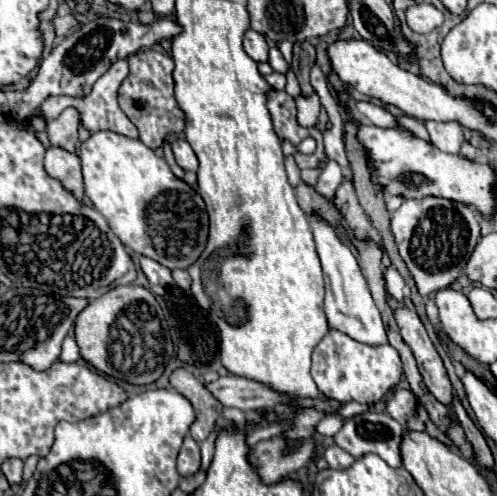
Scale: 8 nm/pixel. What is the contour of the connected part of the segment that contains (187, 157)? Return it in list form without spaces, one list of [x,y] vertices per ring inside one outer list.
[[[182,137],[174,139],[172,141],[172,151],[174,151],[174,159],[176,163],[184,169],[184,171],[196,171],[198,169],[198,159],[196,159],[196,153],[192,151],[190,143]]]

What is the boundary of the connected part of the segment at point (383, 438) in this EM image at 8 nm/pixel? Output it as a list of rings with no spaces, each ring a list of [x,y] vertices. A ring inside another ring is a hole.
[[[366,411],[346,419],[344,427],[334,435],[334,443],[354,459],[360,459],[366,453],[376,453],[390,467],[402,467],[402,435],[404,427],[388,413]]]

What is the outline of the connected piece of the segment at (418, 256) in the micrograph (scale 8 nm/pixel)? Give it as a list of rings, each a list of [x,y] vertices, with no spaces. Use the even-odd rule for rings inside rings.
[[[440,197],[406,199],[400,209],[392,213],[392,233],[420,295],[428,297],[440,289],[450,287],[462,275],[480,239],[480,223],[474,209],[464,203]]]

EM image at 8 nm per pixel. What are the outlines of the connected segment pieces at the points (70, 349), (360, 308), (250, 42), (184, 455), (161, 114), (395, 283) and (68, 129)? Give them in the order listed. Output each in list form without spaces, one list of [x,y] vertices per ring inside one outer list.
[[[68,335],[68,337],[64,339],[64,343],[62,343],[62,353],[60,353],[58,361],[62,361],[62,363],[76,363],[78,359],[80,359],[80,355],[78,355],[78,345],[76,345],[74,337]]]
[[[318,211],[310,213],[308,221],[310,221],[312,233],[314,233],[316,253],[320,257],[322,273],[324,273],[324,311],[326,311],[328,327],[336,329],[336,331],[344,331],[344,335],[356,339],[358,343],[370,345],[370,347],[378,347],[378,345],[388,343],[380,311],[378,311],[378,307],[376,307],[376,303],[374,303],[374,299],[370,295],[366,277],[362,275],[356,257],[342,243],[342,239],[338,237],[336,229]]]
[[[252,29],[246,31],[244,49],[246,49],[246,53],[248,53],[254,61],[258,61],[258,63],[268,59],[268,43],[266,43],[266,37],[260,35],[258,31],[252,31]]]
[[[186,437],[178,455],[178,473],[186,477],[198,473],[198,469],[200,469],[200,445],[192,437]]]
[[[150,49],[130,55],[128,65],[130,73],[120,85],[118,103],[122,111],[128,115],[128,119],[138,127],[140,141],[150,149],[156,149],[162,145],[166,137],[180,135],[184,131],[184,113],[180,111],[174,99],[174,79],[172,79],[174,61],[170,55]]]
[[[388,267],[388,269],[384,271],[384,279],[386,279],[388,295],[390,295],[392,299],[396,299],[398,303],[402,303],[402,301],[404,301],[404,293],[402,293],[402,289],[404,289],[404,279],[400,277],[400,273],[398,273],[394,267]]]
[[[66,109],[56,117],[54,121],[48,121],[48,139],[52,145],[64,147],[68,151],[76,149],[78,143],[78,127],[80,127],[80,115],[76,109]]]

